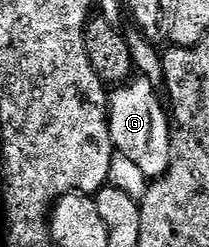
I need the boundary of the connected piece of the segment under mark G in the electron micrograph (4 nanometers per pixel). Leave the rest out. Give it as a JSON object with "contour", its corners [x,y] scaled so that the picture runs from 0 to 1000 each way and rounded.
{"contour":[[[651,312],[550,356],[522,389],[517,502],[536,591],[569,623],[617,636],[713,725],[780,713],[823,648],[813,474],[746,368],[742,340],[708,320]]]}

